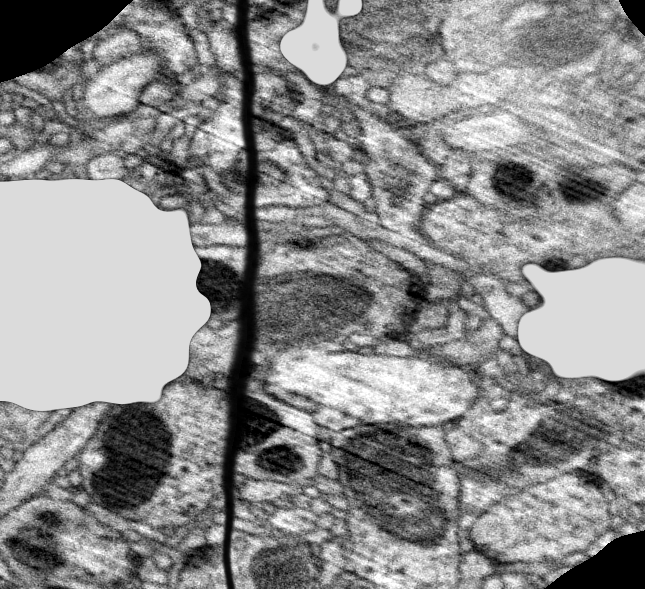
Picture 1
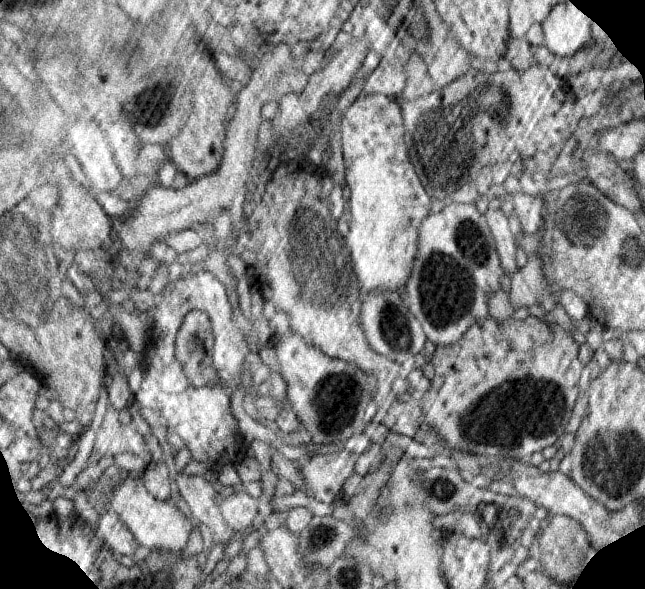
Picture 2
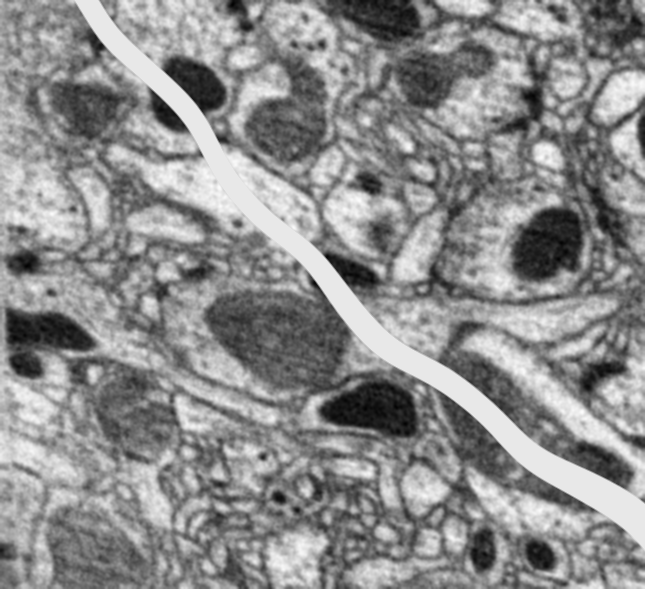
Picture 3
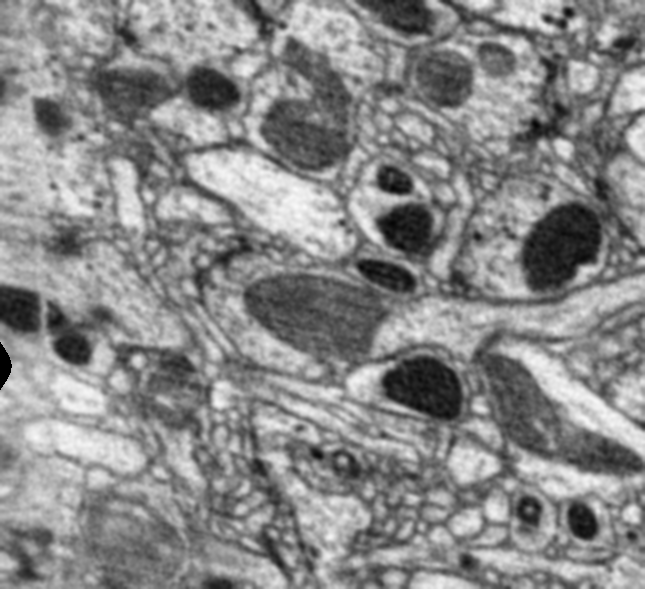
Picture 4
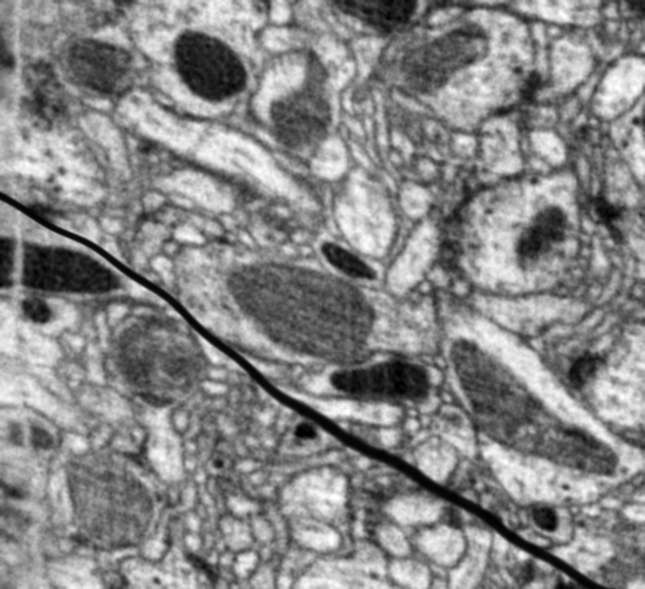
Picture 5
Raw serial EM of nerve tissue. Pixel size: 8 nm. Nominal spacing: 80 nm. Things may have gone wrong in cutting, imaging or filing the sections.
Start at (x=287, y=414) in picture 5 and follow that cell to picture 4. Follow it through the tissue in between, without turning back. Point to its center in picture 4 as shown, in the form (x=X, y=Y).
(x=328, y=524)

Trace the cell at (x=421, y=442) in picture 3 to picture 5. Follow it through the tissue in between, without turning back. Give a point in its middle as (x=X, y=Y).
(x=452, y=423)

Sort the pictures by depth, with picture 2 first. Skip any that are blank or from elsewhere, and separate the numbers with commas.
2, 1, 4, 3, 5

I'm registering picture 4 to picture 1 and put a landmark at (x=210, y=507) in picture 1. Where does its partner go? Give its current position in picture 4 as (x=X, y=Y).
(x=502, y=175)

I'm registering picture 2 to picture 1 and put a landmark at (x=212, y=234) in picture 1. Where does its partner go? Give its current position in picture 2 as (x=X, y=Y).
(x=277, y=403)

